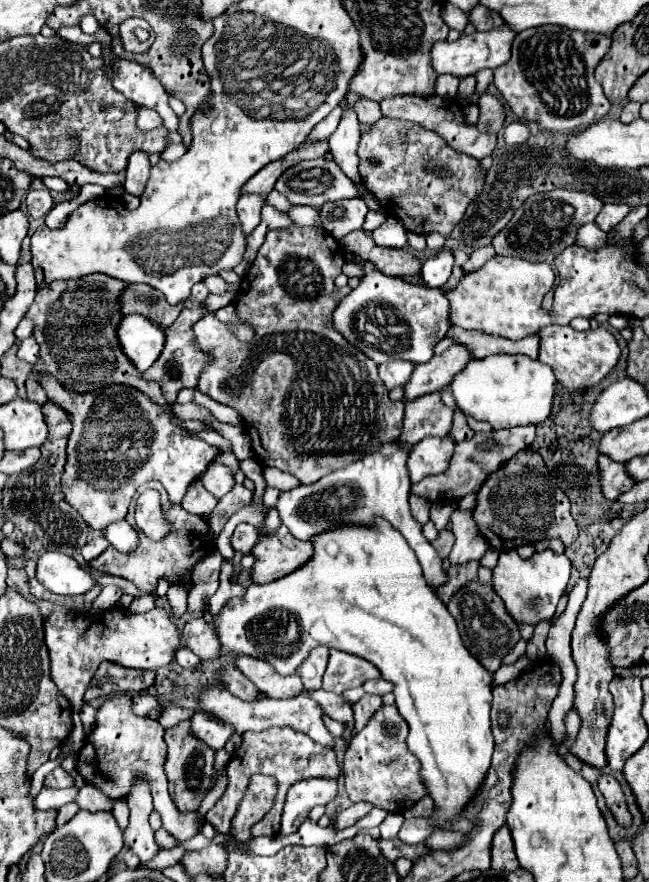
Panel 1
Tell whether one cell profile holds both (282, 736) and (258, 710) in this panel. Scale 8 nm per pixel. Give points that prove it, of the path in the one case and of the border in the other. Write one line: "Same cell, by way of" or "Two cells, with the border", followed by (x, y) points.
Two cells, with the border (244, 734), (248, 731), (260, 732), (272, 727), (289, 726), (290, 729), (299, 731), (322, 745), (333, 747)

